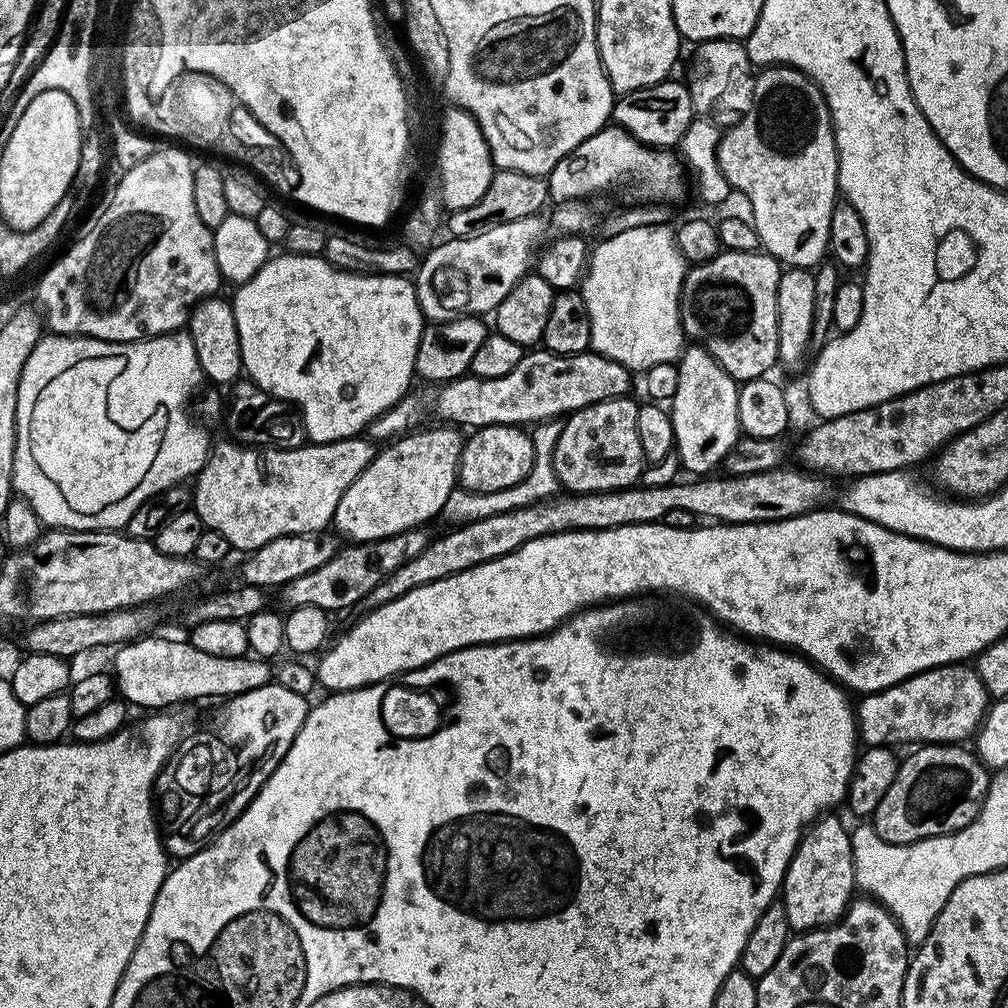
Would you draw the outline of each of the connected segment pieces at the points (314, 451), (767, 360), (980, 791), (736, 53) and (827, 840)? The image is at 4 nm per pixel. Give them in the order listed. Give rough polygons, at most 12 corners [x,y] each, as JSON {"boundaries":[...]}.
{"boundaries":[[[227,442],[192,508],[241,554],[332,524],[378,448]],[[722,250],[685,271],[680,324],[737,382],[778,364],[782,265]],[[955,743],[901,759],[870,817],[891,844],[970,826],[989,769]],[[706,40],[686,77],[693,111],[722,126],[756,74],[735,40]],[[812,821],[784,875],[799,934],[837,923],[856,875],[849,829]]]}

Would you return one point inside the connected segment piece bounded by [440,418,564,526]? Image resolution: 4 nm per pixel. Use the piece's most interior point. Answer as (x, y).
(462, 506)

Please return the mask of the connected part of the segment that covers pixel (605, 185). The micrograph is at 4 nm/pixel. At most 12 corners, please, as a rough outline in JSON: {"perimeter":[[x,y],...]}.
{"perimeter":[[606,126],[546,177],[556,202],[611,188],[665,205],[681,196],[686,168]]}

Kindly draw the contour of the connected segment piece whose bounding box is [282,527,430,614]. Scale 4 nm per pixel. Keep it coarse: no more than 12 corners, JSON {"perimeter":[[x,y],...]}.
{"perimeter":[[423,527],[341,547],[283,585],[289,609],[335,614],[430,543]]}

